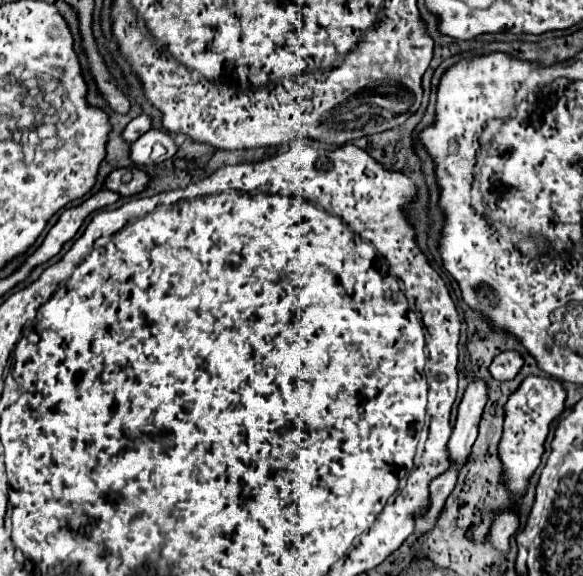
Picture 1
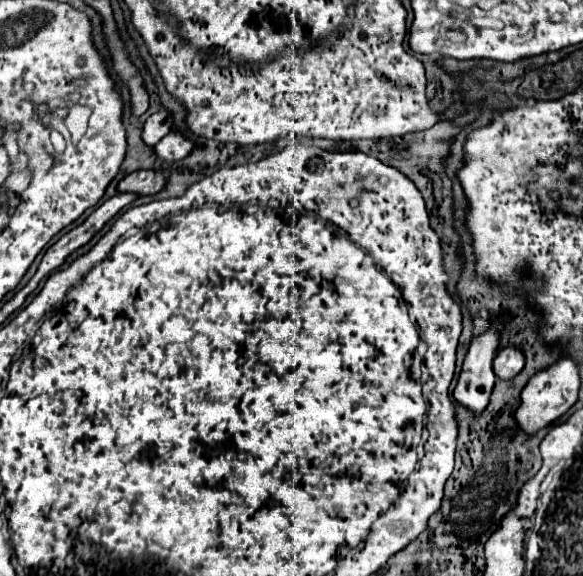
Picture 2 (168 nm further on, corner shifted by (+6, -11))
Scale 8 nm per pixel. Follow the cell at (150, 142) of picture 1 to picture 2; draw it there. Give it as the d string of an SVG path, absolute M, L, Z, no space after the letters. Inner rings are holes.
M180 131L168 133L160 143L154 145L154 155L168 163L186 157L190 151L192 151L192 141L186 135L182 135Z

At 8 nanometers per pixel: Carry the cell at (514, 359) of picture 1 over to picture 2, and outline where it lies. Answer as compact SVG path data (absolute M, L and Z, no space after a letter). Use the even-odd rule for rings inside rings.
M516 347L502 349L494 359L494 375L498 379L514 379L524 369L524 355Z

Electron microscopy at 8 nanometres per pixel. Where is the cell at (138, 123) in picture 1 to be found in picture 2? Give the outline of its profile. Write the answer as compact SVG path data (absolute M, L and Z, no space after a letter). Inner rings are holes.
M158 111L154 115L150 115L142 127L142 141L146 145L156 145L172 127L172 119L168 117L166 111Z

